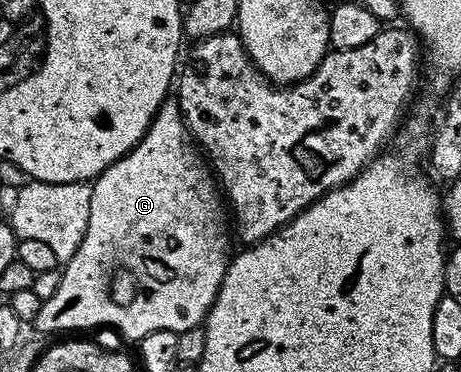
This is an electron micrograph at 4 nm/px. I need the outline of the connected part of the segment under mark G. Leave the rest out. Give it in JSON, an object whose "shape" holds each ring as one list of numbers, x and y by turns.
{"shape":[[175,100,164,101,158,108,158,112,152,117,152,123,148,125,148,130,142,136,140,143,129,154,122,156,114,164,110,164,110,168,101,172,91,185,89,223,86,224,85,235,82,236,81,244,74,252,73,258,63,263,60,270,58,292,54,292,54,296,50,296,50,300,40,303,40,311,34,323,35,329,40,329,39,333,47,336,46,334,56,334,59,330,88,332,84,330,90,329,91,326,113,326,114,329,121,330,126,337,139,340,145,338,150,332,169,330,178,335,186,328,201,325,207,318,208,309,214,304,224,274,228,271,230,261,228,230,230,234,230,222,226,217,226,202,222,197,217,179,214,177,214,171,206,161,200,147,196,145,196,139,188,130,180,111,179,102]]}

